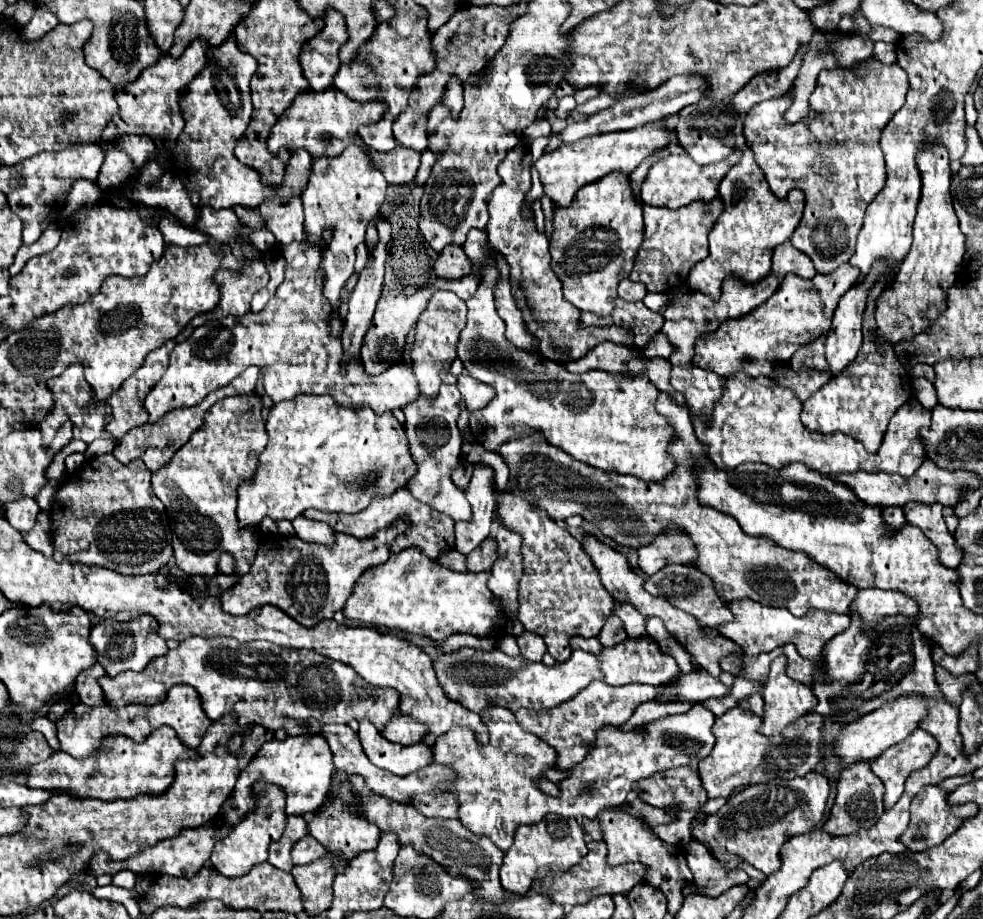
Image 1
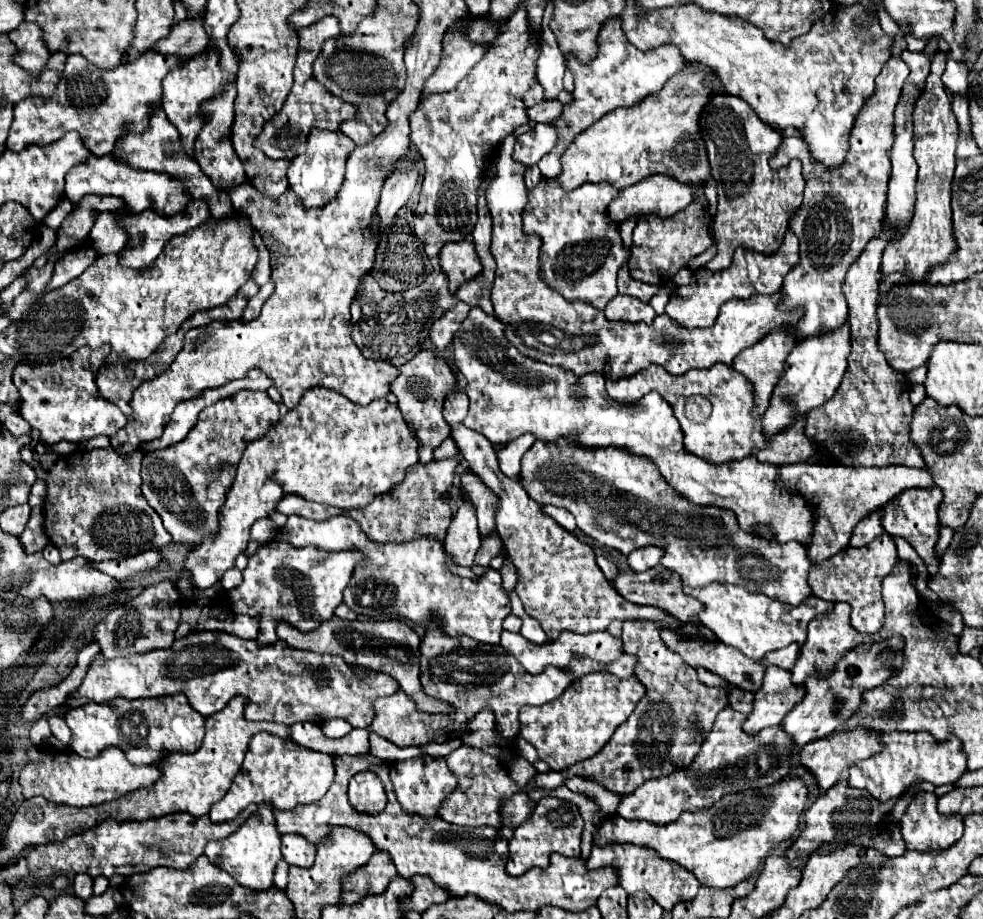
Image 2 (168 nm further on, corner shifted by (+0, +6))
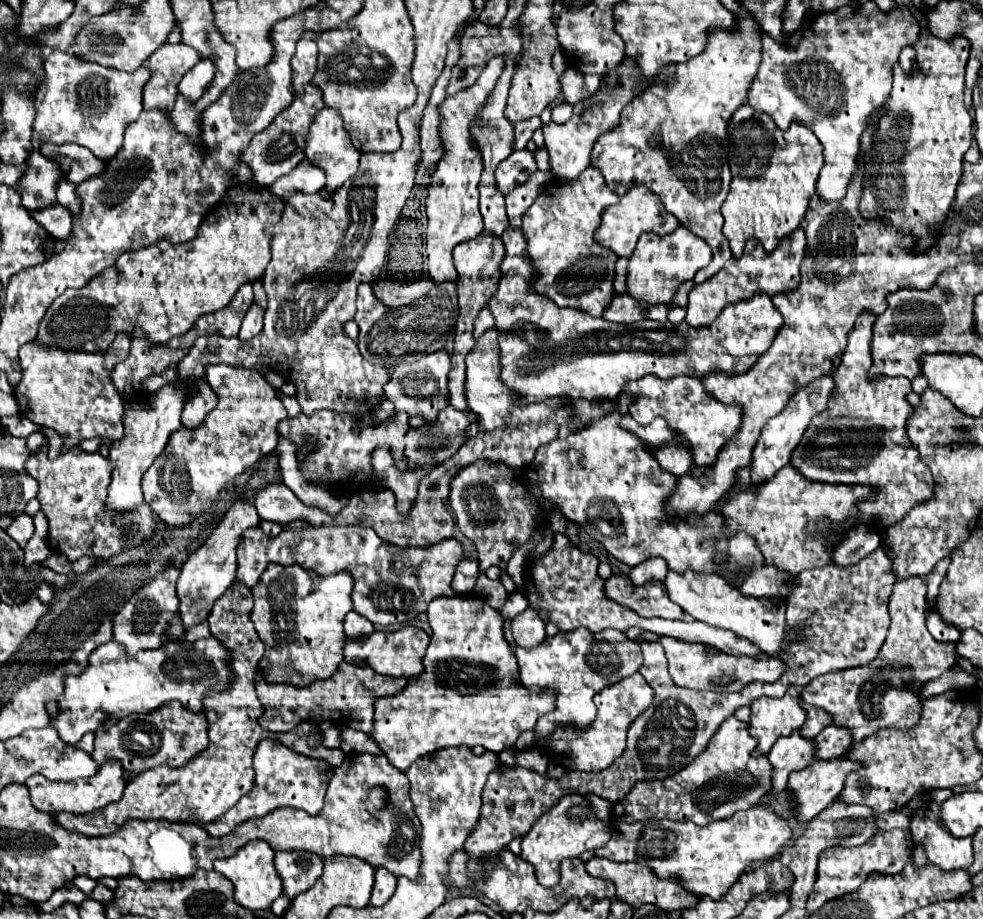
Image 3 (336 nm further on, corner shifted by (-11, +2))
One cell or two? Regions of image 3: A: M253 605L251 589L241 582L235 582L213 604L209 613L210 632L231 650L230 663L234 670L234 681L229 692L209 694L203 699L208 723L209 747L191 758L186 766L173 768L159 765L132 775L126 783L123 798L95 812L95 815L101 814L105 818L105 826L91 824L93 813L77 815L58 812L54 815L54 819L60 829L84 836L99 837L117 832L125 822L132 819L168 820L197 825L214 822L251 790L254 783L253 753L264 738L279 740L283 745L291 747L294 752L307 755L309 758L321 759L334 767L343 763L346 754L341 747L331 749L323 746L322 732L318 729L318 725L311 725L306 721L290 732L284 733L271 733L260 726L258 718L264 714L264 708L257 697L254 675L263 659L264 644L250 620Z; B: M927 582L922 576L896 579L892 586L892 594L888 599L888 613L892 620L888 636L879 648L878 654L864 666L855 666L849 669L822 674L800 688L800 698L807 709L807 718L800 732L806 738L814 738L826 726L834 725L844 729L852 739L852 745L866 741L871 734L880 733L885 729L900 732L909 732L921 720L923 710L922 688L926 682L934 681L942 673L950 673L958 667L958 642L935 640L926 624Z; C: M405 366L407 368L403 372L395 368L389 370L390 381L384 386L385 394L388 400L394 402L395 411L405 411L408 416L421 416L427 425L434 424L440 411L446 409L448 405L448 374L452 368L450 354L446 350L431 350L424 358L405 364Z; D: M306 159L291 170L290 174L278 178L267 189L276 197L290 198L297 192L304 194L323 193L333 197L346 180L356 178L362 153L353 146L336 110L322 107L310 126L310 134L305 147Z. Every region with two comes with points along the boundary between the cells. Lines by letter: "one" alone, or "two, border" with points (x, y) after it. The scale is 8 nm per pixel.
A: one
B: two, border (803, 704), (806, 702), (821, 708), (827, 714), (832, 724)
C: one
D: two, border (306, 159), (323, 172), (325, 176), (323, 192)

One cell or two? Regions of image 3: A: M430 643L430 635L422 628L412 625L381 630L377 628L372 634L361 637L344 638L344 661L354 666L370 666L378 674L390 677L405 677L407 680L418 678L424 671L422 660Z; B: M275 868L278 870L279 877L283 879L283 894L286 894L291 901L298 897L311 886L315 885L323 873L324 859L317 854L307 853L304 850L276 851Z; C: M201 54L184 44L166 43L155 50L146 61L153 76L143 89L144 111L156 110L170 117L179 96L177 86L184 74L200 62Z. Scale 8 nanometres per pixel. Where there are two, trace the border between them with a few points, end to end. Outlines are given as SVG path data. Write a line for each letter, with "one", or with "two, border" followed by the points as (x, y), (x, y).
A: one
B: one
C: one

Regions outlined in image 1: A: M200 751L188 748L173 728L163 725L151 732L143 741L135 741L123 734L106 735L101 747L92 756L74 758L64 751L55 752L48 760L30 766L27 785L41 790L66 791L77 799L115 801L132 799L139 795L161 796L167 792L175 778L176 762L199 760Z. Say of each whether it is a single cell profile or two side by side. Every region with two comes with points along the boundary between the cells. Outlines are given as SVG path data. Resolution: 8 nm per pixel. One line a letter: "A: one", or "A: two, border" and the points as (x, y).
A: one

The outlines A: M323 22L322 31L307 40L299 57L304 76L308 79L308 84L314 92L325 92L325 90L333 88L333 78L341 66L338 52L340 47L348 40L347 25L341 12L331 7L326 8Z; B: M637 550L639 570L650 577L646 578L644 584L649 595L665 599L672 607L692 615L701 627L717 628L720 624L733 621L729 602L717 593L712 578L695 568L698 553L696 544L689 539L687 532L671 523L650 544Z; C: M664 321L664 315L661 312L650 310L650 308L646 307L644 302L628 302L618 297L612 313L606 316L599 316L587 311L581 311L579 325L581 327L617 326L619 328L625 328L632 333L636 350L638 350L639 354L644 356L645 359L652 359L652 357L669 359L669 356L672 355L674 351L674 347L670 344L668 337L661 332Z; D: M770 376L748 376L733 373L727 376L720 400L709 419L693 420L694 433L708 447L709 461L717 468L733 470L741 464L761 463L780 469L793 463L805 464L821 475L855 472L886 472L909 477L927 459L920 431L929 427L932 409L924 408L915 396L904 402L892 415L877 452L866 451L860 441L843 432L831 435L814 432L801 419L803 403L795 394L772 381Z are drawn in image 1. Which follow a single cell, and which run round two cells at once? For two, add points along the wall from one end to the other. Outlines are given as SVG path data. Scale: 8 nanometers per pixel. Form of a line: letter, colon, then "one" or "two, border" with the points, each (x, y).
A: one
B: two, border (694, 565), (668, 563), (649, 576)
C: two, border (660, 332), (643, 348), (638, 350)
D: one

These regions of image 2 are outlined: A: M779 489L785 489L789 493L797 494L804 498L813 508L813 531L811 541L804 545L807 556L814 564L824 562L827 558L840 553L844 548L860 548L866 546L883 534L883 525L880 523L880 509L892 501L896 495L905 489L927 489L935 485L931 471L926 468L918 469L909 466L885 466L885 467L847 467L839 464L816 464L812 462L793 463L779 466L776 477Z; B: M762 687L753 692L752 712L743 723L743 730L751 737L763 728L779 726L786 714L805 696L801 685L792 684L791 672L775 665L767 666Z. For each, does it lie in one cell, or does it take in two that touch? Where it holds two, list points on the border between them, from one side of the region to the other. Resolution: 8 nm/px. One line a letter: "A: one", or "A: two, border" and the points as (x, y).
A: two, border (879, 510), (876, 509), (870, 512), (854, 526), (847, 541), (848, 546)
B: one

